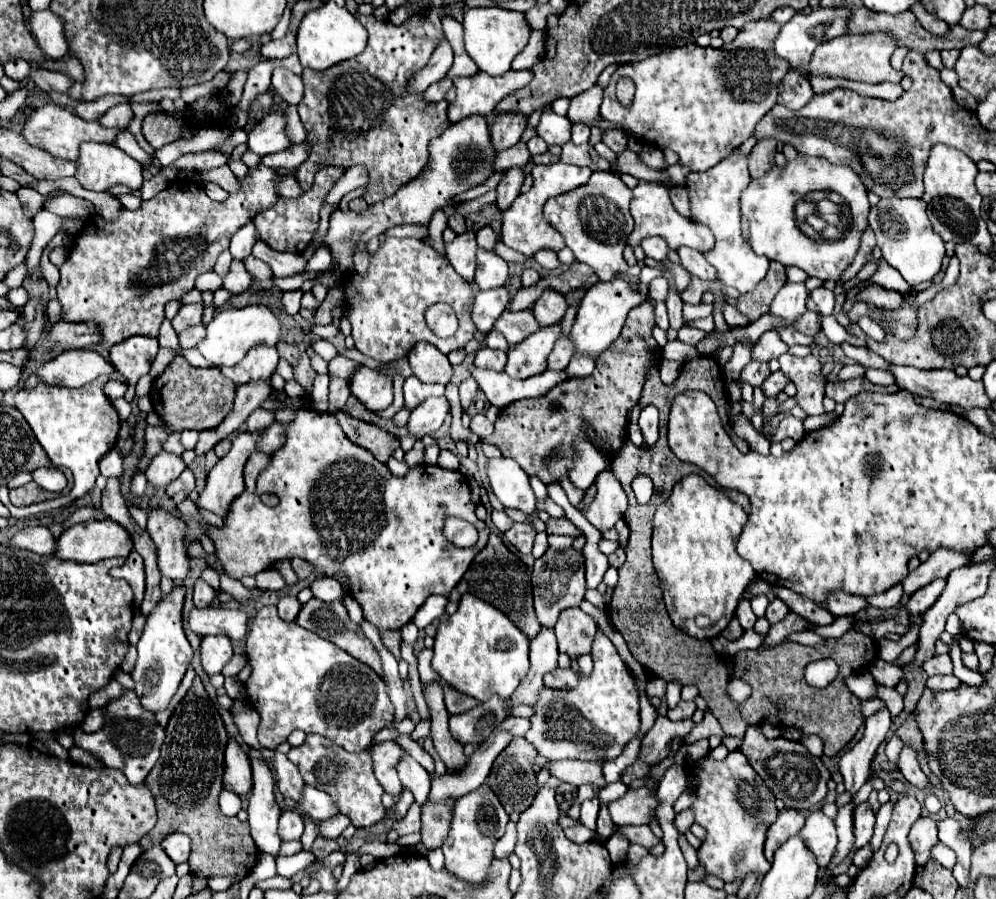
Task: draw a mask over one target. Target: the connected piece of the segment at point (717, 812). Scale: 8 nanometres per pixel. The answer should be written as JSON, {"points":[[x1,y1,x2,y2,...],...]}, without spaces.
{"points":[[740,751,728,753,728,757,722,761,716,761,710,755,690,761,688,771,696,775,696,803,690,809,694,813,694,821,706,829,706,839,698,849,700,865,706,869,706,873,720,877,724,883,744,881,750,873,756,873,760,881,770,871,770,863,764,857,764,839,768,827,778,817,778,809,774,805,776,797,772,797,772,791,764,785,764,781,760,781,758,773,748,765,748,759]]}

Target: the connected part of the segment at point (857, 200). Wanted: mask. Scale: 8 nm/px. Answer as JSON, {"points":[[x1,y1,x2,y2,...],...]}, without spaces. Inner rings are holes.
{"points":[[798,153,796,159,786,161,784,167,774,165,772,171,764,173,758,179,752,179,740,197,740,211,748,221,748,243,756,255,764,255,770,261,778,261,786,267,800,267,808,275,822,281,838,281,860,247,860,237,868,227,870,203,866,197,866,187,854,169,830,163,826,157,808,157,804,153],[810,191,834,191,850,205,852,227,848,235,838,241,814,241,796,227,794,205]]}

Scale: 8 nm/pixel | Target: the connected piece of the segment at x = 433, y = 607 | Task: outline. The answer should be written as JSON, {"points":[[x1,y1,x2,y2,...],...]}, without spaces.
{"points":[[430,595,426,601,424,601,424,605,418,609,418,613,414,615,412,621,418,629,424,629,426,625,430,625,432,621,436,621,436,619,440,619,442,615,444,615,444,611,446,611,446,603,448,603,448,599,446,597,442,597,442,595]]}

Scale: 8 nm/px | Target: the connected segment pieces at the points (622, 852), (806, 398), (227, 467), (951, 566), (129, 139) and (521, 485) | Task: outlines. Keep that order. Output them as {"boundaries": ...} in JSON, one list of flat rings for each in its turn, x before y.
{"boundaries":[[[612,835,612,837,606,841,606,849,608,849,610,859,612,859,614,865,618,865,618,863,622,863,622,861,626,859,628,847,630,847,630,843,628,843,624,837,620,837,620,835]],[[784,353,778,357,778,361,780,361,780,371,784,371,798,387,796,399,798,405,806,411,806,415,826,415,826,409,822,407,826,381,822,375,820,359,816,355,798,359,790,353]],[[240,433,232,441,232,449,222,457,214,469,208,473,206,487,200,493,196,505,210,513,216,513,220,519,226,519,232,501,244,493,242,469,250,453,256,451,256,439,260,433]],[[938,549,930,555,930,559,926,563,922,563,918,569,910,571,904,581,902,587,908,595,912,595,914,591,918,591,920,587,932,583,938,577,948,577,950,571,966,565,970,561,970,555,964,557,964,553,954,553,950,549]],[[124,129,124,131,120,131,120,133,116,135,114,145,116,145,118,149,122,149,124,153,128,153,130,157,134,157,136,161,140,161,142,165,152,164,152,157,146,155,146,153,140,149,140,145,136,143,136,137,134,137,128,129]],[[506,457,486,459,486,473,490,479,492,491,496,493,498,501,504,507,514,507,524,513,538,511,542,521,550,519,548,513,544,513,536,507,536,497,528,483,528,475,516,461,506,459]]]}

